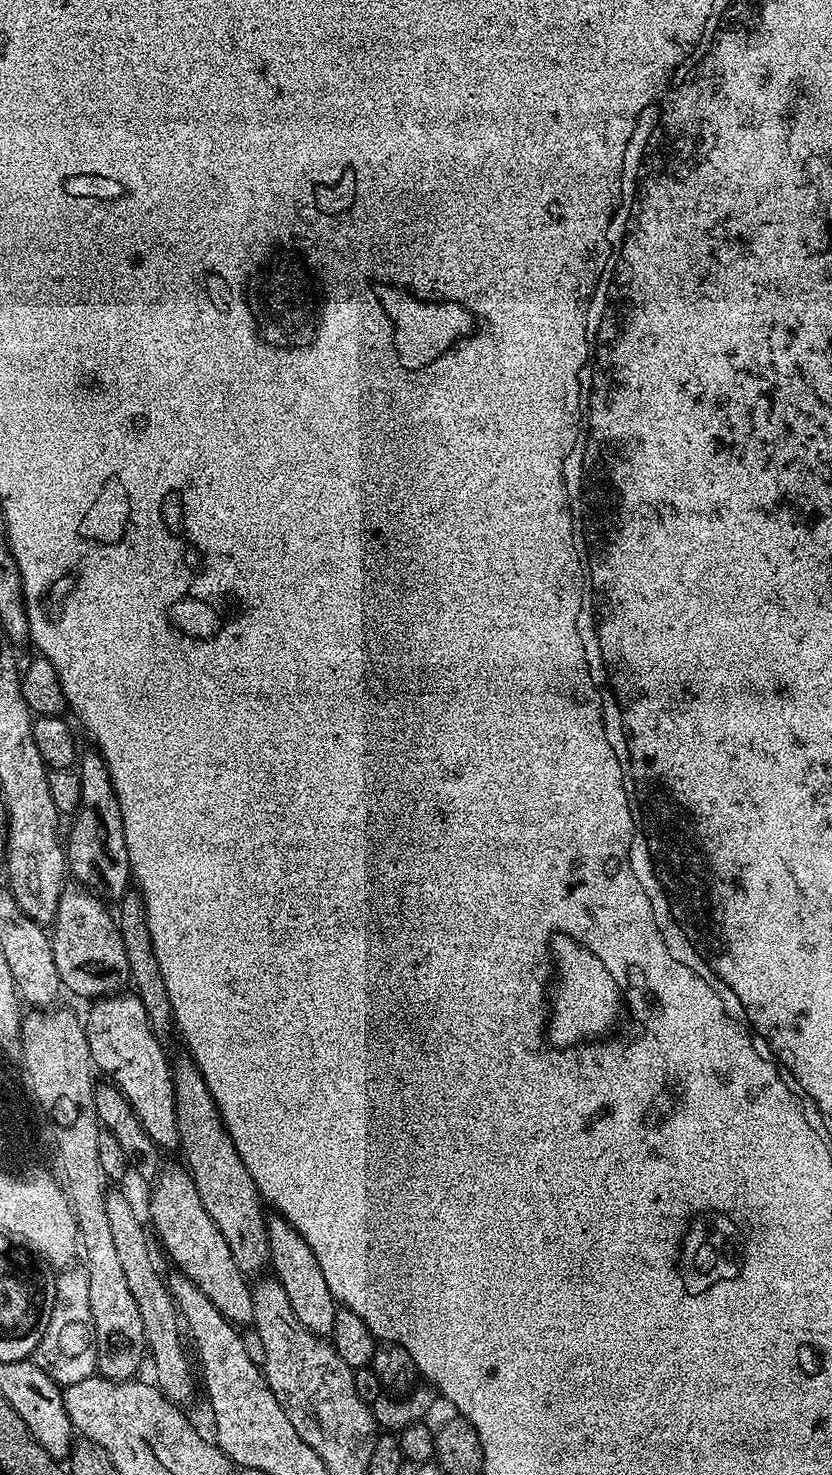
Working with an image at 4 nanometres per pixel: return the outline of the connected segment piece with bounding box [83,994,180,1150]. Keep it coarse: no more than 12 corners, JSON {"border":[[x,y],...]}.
{"border":[[136,994],[83,1021],[92,1063],[157,1148],[179,1149],[170,1056]]}

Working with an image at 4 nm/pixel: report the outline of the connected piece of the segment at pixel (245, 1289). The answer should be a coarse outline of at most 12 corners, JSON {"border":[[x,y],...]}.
{"border":[[165,1167],[152,1224],[175,1267],[237,1326],[252,1288],[191,1175]]}

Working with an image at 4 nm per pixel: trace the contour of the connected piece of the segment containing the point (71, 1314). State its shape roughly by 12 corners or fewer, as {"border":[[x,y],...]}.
{"border":[[88,1272],[56,1276],[32,1361],[65,1388],[95,1375]]}

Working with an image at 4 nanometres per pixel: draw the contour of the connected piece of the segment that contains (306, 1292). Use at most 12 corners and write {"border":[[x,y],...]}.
{"border":[[267,1222],[270,1268],[294,1316],[331,1337],[338,1305],[314,1250]]}

